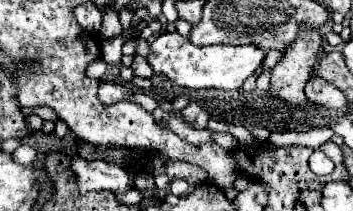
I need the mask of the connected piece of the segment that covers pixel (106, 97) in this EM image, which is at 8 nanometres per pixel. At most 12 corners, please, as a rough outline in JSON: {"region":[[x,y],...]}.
{"region":[[113,80],[101,82],[99,100],[105,106],[129,98],[131,90]]}

